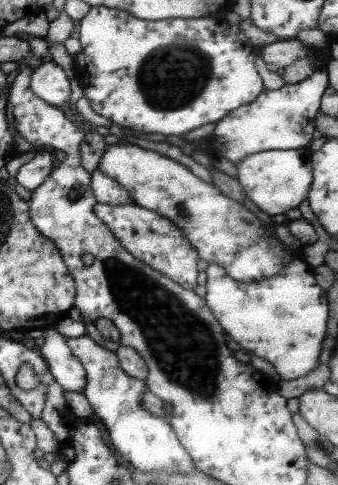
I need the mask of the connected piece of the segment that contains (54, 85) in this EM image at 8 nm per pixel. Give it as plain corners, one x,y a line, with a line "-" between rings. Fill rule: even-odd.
49,61
35,67
35,73
31,79
33,79
31,81
33,91
47,103
57,107
69,99
69,79
57,63

